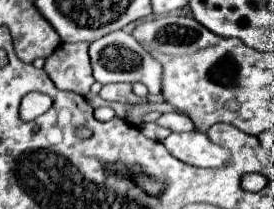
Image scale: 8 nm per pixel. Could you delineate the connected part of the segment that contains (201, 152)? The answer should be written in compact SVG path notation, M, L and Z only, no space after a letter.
M189 131L189 133L171 133L161 141L165 149L183 163L195 167L223 167L227 165L229 151L213 143L207 133Z

